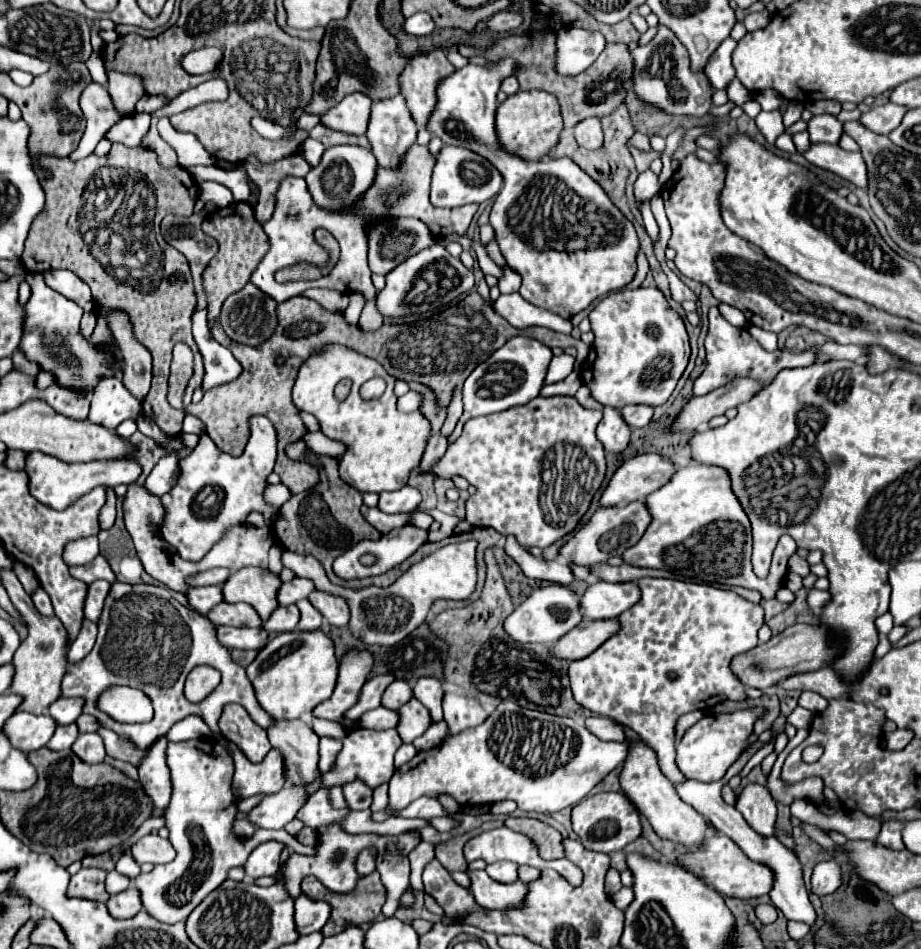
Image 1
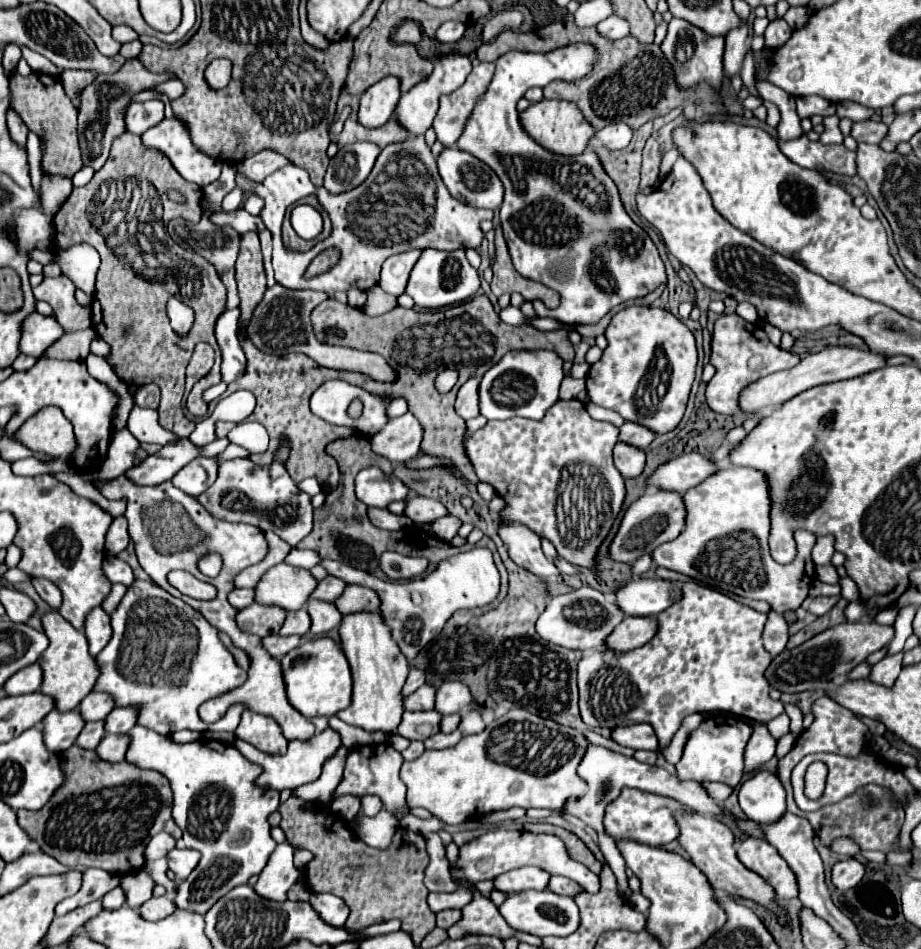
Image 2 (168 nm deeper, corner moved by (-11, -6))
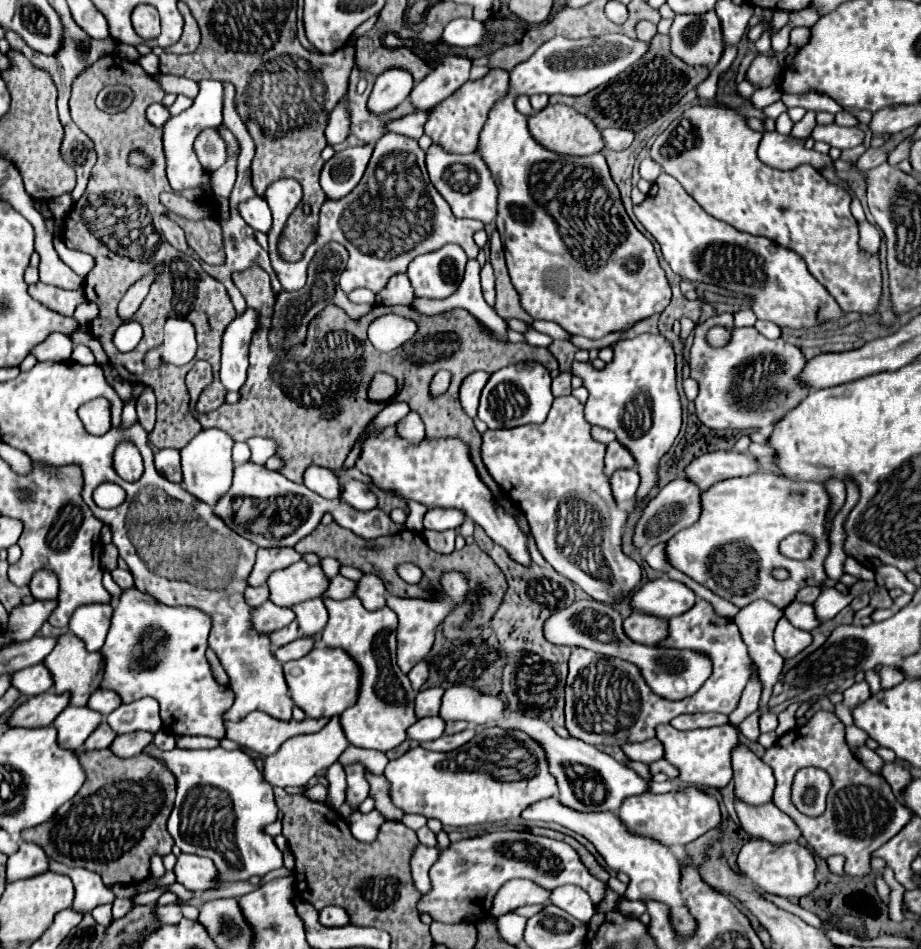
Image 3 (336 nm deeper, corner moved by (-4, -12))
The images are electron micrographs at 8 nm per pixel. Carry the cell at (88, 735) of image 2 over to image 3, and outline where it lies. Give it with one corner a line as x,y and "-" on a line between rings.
102,722
84,742
84,750
102,750
108,748
108,744
112,744
112,740
116,738
116,734
108,728
106,722

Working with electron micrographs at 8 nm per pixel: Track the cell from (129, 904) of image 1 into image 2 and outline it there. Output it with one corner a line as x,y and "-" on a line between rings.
151,898
147,900
143,906
141,906
141,916
145,920
163,920
167,918
169,914
173,914
177,908
175,908
175,902
171,898

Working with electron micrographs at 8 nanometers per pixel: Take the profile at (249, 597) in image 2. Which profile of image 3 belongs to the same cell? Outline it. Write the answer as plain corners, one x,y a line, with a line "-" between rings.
260,586
260,588
246,588
244,592
244,598
246,598
246,604
250,608
258,608
260,604
264,604
268,600
268,588
266,586

